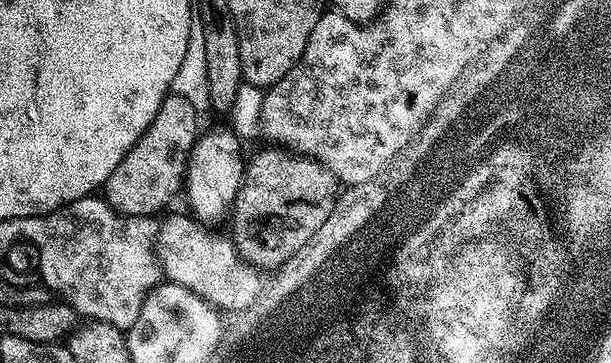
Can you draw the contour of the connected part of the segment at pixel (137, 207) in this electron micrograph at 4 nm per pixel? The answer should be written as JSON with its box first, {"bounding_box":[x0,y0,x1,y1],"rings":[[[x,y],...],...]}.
{"bounding_box":[103,93,199,216],"rings":[[[169,93],[157,116],[134,143],[103,186],[103,197],[115,211],[127,216],[156,216],[182,190],[187,159],[199,129],[199,112],[184,97]]]}

